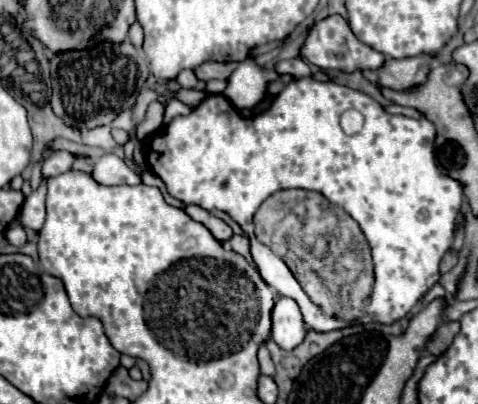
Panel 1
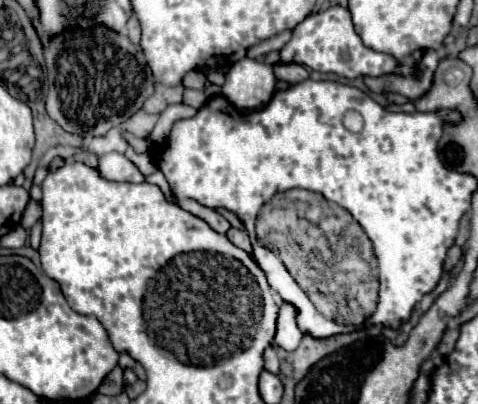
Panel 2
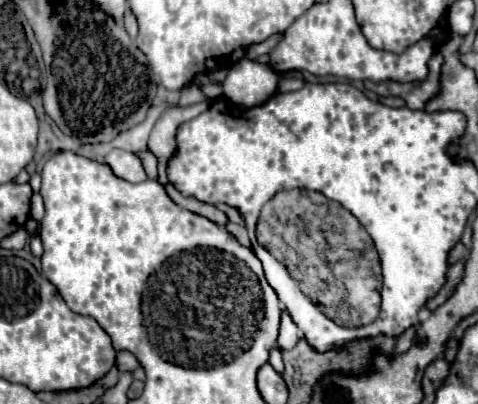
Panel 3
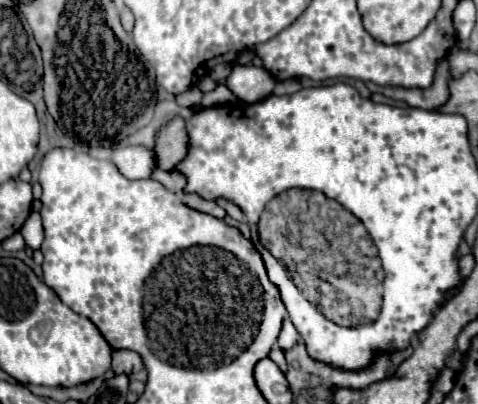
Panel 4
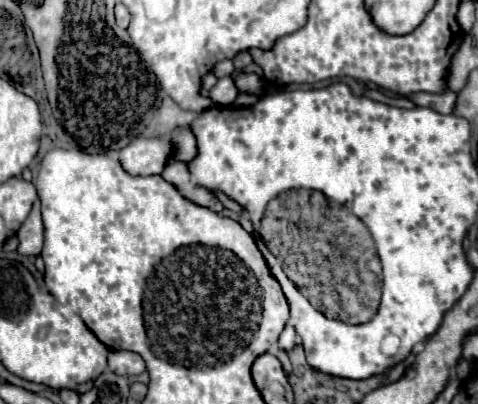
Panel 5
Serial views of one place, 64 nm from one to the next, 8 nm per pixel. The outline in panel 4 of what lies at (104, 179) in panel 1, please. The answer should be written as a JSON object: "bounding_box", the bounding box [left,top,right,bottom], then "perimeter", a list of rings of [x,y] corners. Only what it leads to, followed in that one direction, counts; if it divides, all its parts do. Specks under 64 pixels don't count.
{"bounding_box":[112,146,156,180],"perimeter":[[[126,146],[126,148],[116,148],[112,152],[112,162],[120,170],[122,176],[128,180],[142,180],[150,178],[152,168],[156,166],[156,158],[152,150],[146,150],[142,146]]]}

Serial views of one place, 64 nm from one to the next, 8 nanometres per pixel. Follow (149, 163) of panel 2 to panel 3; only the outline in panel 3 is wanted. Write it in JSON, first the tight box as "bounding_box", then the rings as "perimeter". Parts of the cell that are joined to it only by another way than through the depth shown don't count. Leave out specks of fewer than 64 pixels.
{"bounding_box":[136,151,158,180],"perimeter":[[[150,151],[138,152],[136,155],[140,158],[140,160],[142,160],[142,164],[144,164],[144,170],[146,170],[148,178],[156,180],[158,177],[157,158]]]}

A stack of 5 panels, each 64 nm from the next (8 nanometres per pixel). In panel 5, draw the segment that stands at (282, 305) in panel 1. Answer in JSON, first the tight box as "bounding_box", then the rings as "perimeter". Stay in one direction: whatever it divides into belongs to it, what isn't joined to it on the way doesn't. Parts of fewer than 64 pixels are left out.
{"bounding_box":[278,324,296,352],"perimeter":[[[286,324],[286,326],[284,326],[284,330],[282,330],[282,334],[280,334],[278,344],[280,344],[280,348],[282,348],[282,350],[286,350],[286,352],[294,348],[294,344],[296,344],[296,330],[294,330],[290,324]]]}

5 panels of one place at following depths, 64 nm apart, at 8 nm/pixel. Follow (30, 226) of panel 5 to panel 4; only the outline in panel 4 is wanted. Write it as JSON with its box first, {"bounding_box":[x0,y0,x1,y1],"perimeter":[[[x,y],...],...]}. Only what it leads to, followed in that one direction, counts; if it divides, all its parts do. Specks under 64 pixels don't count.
{"bounding_box":[20,212,44,248],"perimeter":[[[32,212],[32,214],[28,216],[28,220],[24,222],[24,226],[22,226],[20,232],[22,232],[22,236],[24,236],[24,240],[26,240],[26,244],[28,244],[30,248],[40,248],[42,238],[44,238],[40,214],[38,214],[38,212]]]}

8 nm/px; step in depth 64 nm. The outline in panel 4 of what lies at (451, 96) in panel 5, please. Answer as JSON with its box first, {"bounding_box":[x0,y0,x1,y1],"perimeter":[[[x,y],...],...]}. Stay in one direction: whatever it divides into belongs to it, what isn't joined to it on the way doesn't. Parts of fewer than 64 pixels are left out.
{"bounding_box":[412,58,448,110],"perimeter":[[[442,58],[436,66],[434,82],[426,90],[412,90],[412,106],[422,110],[436,110],[448,100],[448,58]]]}

